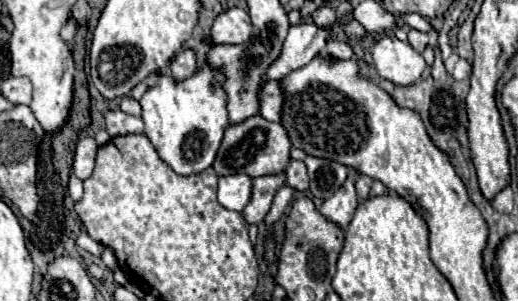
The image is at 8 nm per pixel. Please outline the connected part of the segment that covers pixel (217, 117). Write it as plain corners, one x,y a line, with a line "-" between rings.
203,64
199,72
183,82
159,74
157,82
141,98
145,136
151,140
161,160
179,176
199,174
213,166
223,132
229,126
221,80
225,80
221,72
213,72
213,68

